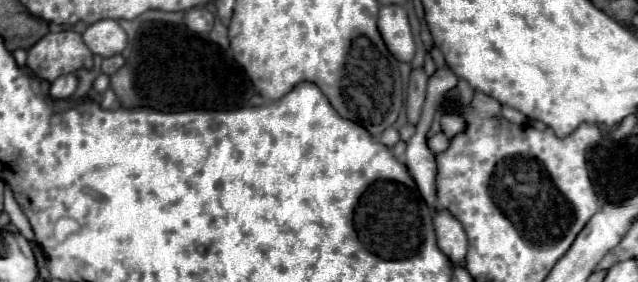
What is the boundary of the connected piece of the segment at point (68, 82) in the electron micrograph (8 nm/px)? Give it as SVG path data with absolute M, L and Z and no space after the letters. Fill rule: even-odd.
M62 75L50 85L50 99L68 99L78 85L76 75Z

